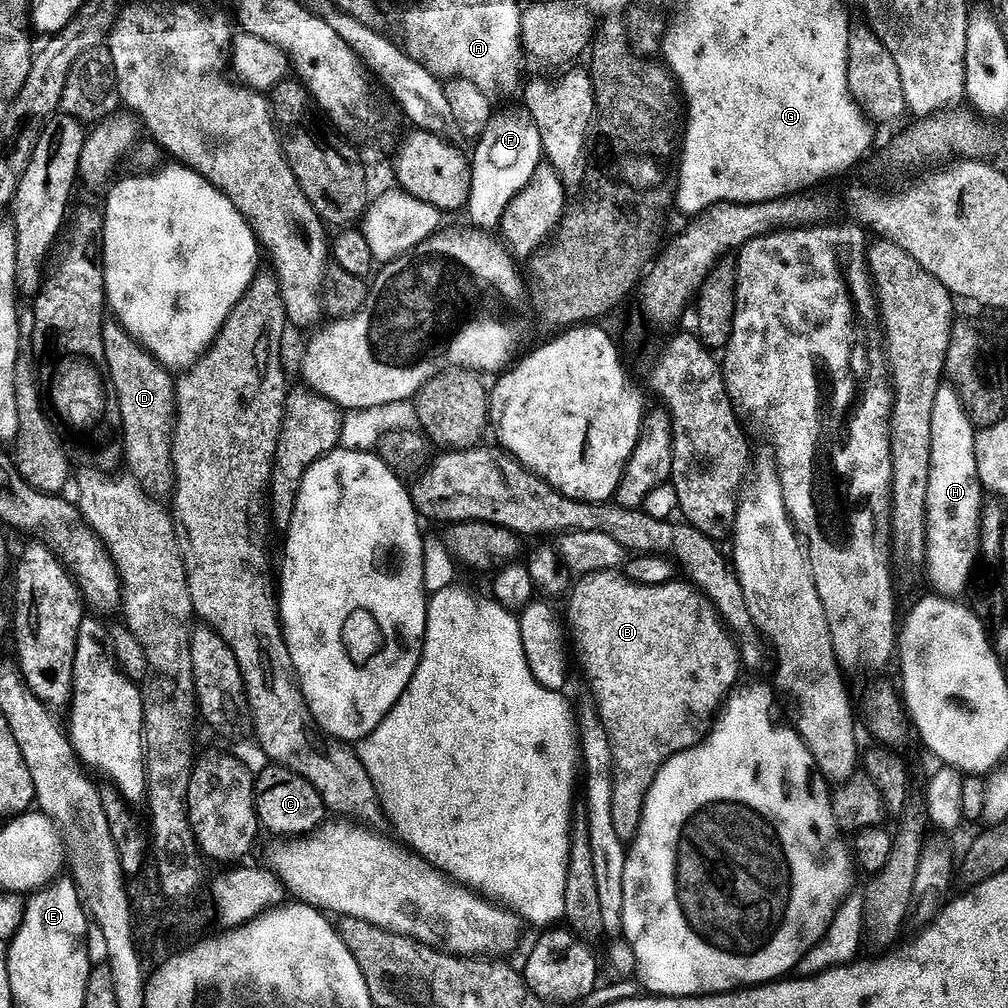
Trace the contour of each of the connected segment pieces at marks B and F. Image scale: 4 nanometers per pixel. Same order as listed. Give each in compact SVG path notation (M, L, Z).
M619 571L594 572L577 580L574 584L576 593L572 596L572 612L576 615L576 630L580 634L580 648L584 651L584 668L588 671L589 678L592 679L593 691L591 693L599 707L601 718L604 719L608 727L609 738L612 740L613 756L616 759L616 777L613 779L614 825L618 830L618 836L625 842L631 842L635 840L640 829L644 803L650 794L650 786L654 786L654 778L658 778L660 767L670 758L677 756L678 753L689 752L690 749L704 743L709 732L712 731L718 713L725 707L728 697L737 687L736 679L739 678L740 672L742 673L741 652L733 633L721 620L716 607L697 588L693 588L691 583L636 584L621 575Z
M525 105L500 107L493 113L493 116L486 126L485 132L477 139L475 154L472 154L473 179L471 184L471 198L468 200L466 209L467 215L470 214L471 222L482 232L495 231L502 222L504 212L509 204L520 192L527 188L535 170L543 163L543 150L541 131L534 120L531 112Z

